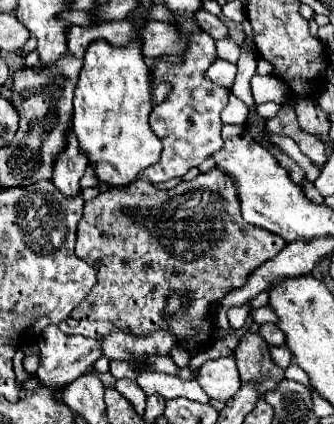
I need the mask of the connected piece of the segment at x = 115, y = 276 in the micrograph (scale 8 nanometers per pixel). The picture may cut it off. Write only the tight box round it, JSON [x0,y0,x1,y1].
[61,168,285,352]

